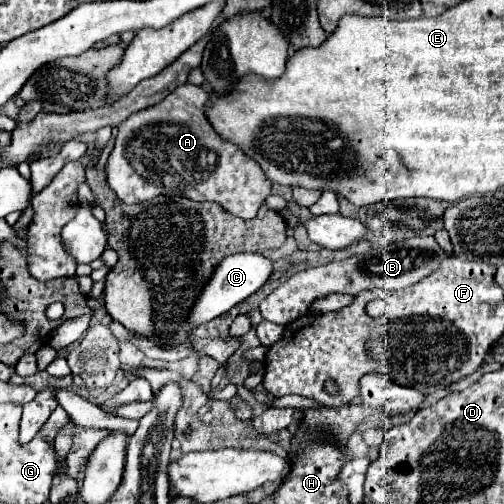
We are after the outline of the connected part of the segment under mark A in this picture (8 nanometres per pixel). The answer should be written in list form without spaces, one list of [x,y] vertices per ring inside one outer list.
[[[182,84],[174,92],[170,92],[162,102],[134,112],[130,118],[118,124],[118,136],[114,150],[110,152],[106,174],[110,188],[118,194],[118,198],[126,204],[138,204],[144,200],[152,200],[160,194],[164,196],[186,196],[198,202],[218,202],[226,212],[250,220],[256,216],[262,202],[272,194],[272,182],[266,180],[260,166],[242,154],[234,144],[222,140],[214,128],[210,126],[204,104],[208,102],[208,92],[202,86]]]

